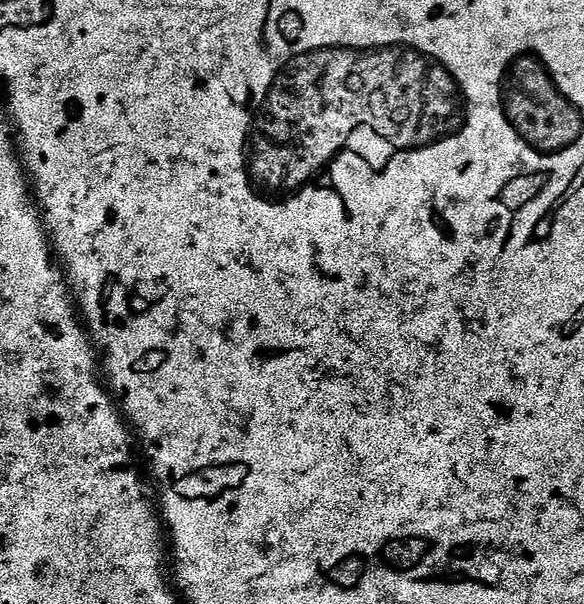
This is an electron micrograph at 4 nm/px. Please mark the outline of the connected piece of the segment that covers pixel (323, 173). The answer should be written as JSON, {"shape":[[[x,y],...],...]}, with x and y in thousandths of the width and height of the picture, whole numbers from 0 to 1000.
{"shape":[[[568,70],[568,76],[534,76],[534,83],[493,89],[473,109],[452,162],[425,175],[425,215],[418,215],[418,242],[411,242],[418,308],[397,308],[397,315],[432,321],[438,334],[452,334],[452,348],[459,341],[493,341],[527,315],[568,315],[568,368],[575,361],[603,368],[596,321],[582,321],[582,308],[575,308],[582,262],[623,275],[637,295],[658,295],[678,262],[747,248],[747,242],[788,228],[795,215],[801,215],[801,156],[795,156],[795,136],[774,123],[774,109],[760,96],[747,96],[747,89],[733,89],[733,83],[705,76],[705,70],[651,70],[651,76]]]}

